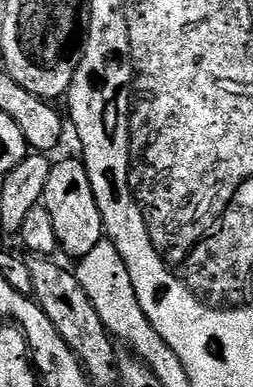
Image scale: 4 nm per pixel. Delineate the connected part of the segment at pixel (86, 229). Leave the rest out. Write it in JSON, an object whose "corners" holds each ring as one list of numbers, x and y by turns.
{"corners":[[82,159,75,160,55,160,49,170,49,178,45,182,45,207,51,212,53,218,53,230,59,239,59,248,67,251,74,258,81,258,97,246,97,242,105,239,105,229,103,226,103,215,99,209,99,199,95,197,95,191,91,185,91,175,87,172,87,166]]}

